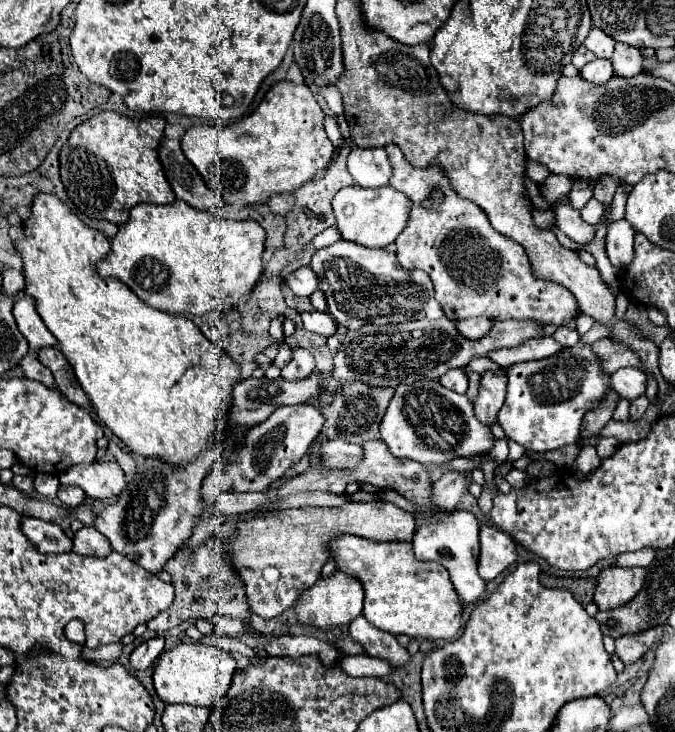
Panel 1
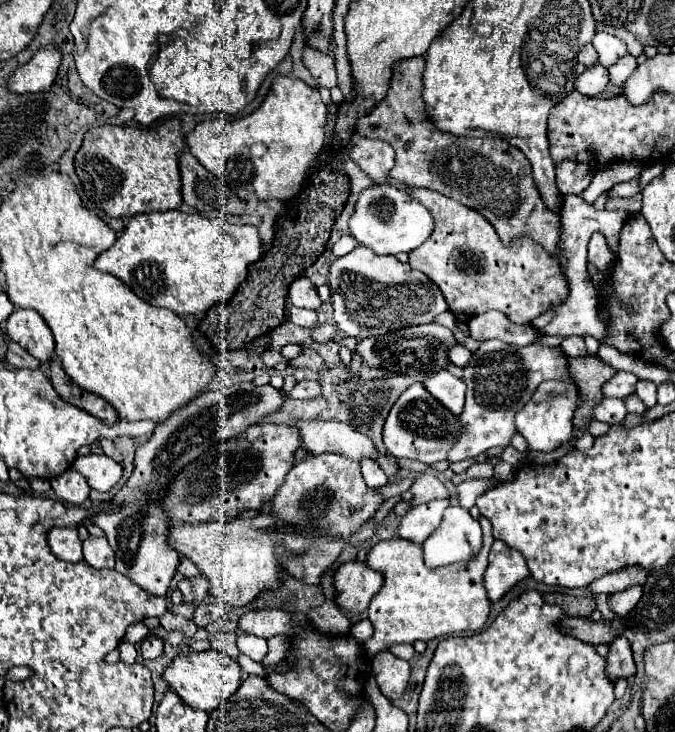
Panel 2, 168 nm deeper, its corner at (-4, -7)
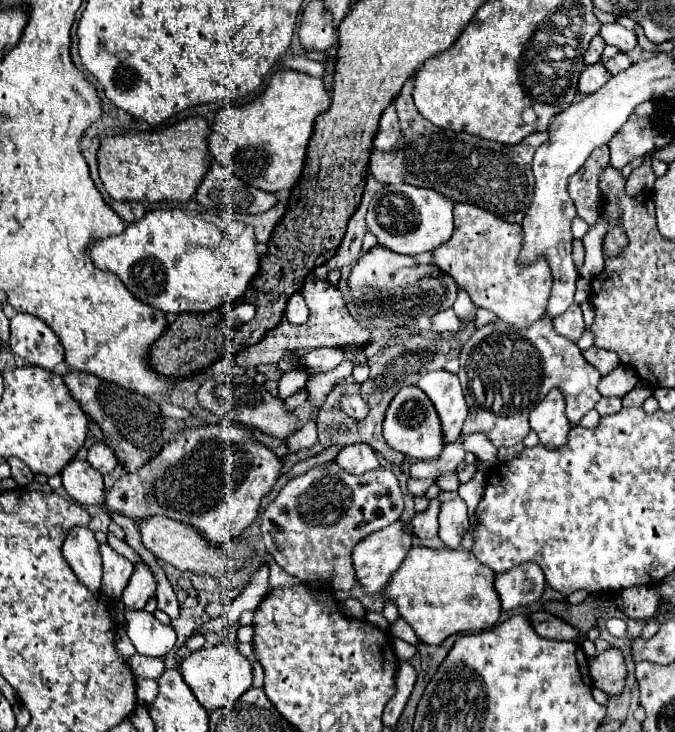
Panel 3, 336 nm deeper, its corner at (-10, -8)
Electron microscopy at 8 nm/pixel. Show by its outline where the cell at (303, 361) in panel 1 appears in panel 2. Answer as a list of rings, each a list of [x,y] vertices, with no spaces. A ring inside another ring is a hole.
[[[300,381],[288,393],[288,397],[292,397],[292,399],[312,399],[318,395],[320,395],[320,385],[316,381]]]

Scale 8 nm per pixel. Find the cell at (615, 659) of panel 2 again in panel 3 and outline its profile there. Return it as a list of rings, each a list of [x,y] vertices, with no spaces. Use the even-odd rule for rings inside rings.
[[[608,648],[600,656],[592,658],[588,662],[590,668],[590,678],[594,688],[600,688],[608,696],[616,696],[624,688],[624,678],[626,678],[626,666],[622,652],[616,648]]]

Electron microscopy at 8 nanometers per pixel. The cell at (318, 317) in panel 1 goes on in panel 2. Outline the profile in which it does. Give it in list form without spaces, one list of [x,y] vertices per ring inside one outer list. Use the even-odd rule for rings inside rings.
[[[290,307],[290,321],[294,325],[300,325],[300,327],[316,327],[318,325],[318,315],[316,315],[316,311]]]

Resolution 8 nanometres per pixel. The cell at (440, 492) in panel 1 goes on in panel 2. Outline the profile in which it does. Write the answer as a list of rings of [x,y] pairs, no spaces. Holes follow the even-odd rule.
[[[438,499],[420,505],[416,509],[410,509],[400,519],[400,527],[398,527],[400,537],[410,539],[414,543],[424,543],[424,539],[440,525],[440,519],[448,507],[450,507],[448,499]]]

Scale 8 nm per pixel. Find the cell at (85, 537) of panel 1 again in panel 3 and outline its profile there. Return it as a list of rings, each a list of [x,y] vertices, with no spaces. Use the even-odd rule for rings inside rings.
[[[108,544],[100,546],[100,554],[102,554],[102,594],[112,596],[112,598],[120,598],[122,590],[126,588],[132,572],[134,572],[134,564],[130,560],[126,560],[124,556],[116,554]]]

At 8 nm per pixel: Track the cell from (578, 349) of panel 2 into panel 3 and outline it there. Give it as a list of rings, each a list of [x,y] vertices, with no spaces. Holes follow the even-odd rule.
[[[588,348],[582,352],[582,356],[586,358],[586,362],[590,362],[594,368],[600,370],[600,374],[608,374],[612,372],[620,362],[618,362],[618,356],[610,350],[600,350],[600,348]]]

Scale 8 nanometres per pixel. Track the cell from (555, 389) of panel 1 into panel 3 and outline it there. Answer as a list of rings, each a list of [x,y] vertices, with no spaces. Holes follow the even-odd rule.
[[[556,388],[530,412],[530,428],[546,448],[560,448],[568,438],[572,426],[564,416],[564,398]]]

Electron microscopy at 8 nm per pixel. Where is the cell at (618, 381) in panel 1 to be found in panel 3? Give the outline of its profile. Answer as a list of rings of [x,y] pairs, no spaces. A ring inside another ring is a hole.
[[[620,364],[610,374],[600,378],[598,390],[602,392],[602,396],[618,396],[618,398],[622,398],[638,382],[640,382],[640,378],[636,376],[636,372],[632,372],[632,368],[624,368],[624,364]]]

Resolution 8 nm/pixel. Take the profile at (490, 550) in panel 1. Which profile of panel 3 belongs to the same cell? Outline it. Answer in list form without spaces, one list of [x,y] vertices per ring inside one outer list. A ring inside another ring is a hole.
[[[533,562],[496,574],[496,590],[502,600],[502,610],[514,610],[540,600],[544,584],[544,574]]]

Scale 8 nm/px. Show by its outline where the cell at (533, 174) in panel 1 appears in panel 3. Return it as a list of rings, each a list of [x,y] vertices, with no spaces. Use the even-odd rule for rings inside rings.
[[[608,144],[596,148],[588,160],[580,166],[572,178],[568,178],[568,194],[576,206],[580,218],[584,218],[590,226],[594,226],[600,218],[600,194],[598,194],[598,178],[604,166],[610,160]]]

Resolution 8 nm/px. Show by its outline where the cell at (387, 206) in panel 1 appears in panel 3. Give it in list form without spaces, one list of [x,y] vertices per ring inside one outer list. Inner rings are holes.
[[[388,184],[386,190],[380,190],[368,208],[368,230],[378,238],[378,242],[390,248],[396,254],[420,254],[436,250],[440,244],[452,238],[454,202],[446,196],[440,196],[434,190],[418,188],[412,184]]]

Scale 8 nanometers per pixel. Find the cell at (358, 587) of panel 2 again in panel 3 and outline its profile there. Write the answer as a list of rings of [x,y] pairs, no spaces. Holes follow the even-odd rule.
[[[402,520],[392,522],[390,526],[368,534],[366,538],[362,538],[356,546],[354,546],[354,554],[352,560],[356,564],[356,572],[358,572],[358,582],[366,588],[366,592],[374,594],[376,590],[382,590],[390,576],[396,572],[396,568],[400,568],[400,564],[404,562],[408,550],[412,548],[412,534],[406,528],[406,524]]]

